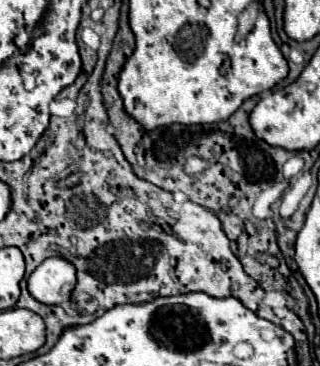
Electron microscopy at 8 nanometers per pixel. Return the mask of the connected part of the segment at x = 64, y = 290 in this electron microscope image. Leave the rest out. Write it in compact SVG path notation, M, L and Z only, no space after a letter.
M47 258L27 280L29 294L49 306L69 300L75 288L75 268L65 258Z

